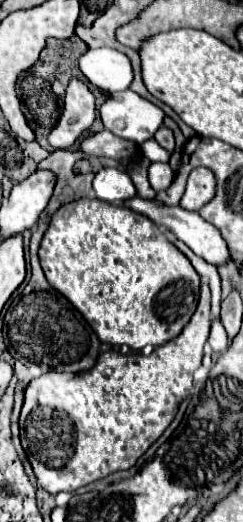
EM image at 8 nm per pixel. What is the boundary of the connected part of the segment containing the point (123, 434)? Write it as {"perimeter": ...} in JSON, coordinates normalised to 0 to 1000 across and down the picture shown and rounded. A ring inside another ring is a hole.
{"perimeter":[[[835,540],[823,548],[819,586],[778,621],[728,648],[638,667],[613,682],[580,674],[506,678],[498,670],[457,667],[457,686],[416,674],[374,709],[317,716],[193,713],[128,728],[103,747],[103,774],[86,785],[78,816],[95,862],[111,866],[160,927],[210,946],[243,946],[259,939],[309,943],[383,920],[539,897],[564,877],[588,874],[605,858],[679,828],[679,820],[720,801],[737,774],[778,759],[794,743],[794,713],[831,697],[864,626],[868,559],[860,544]]]}

